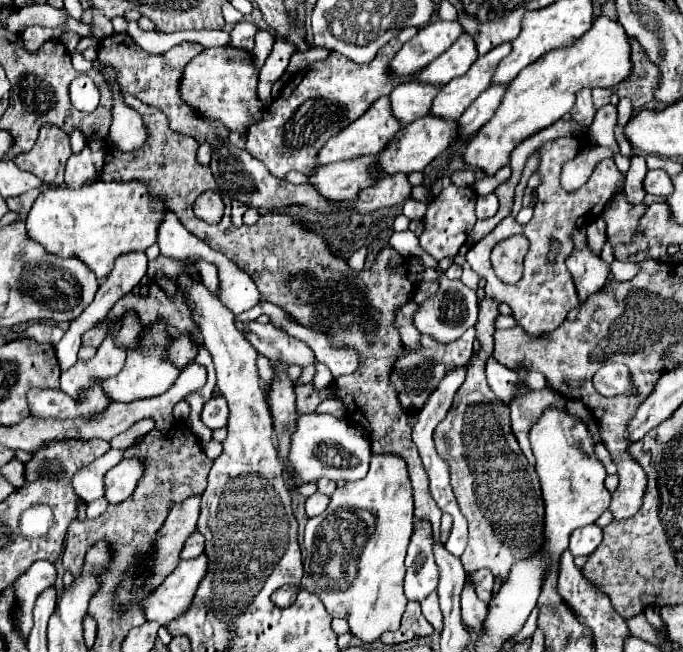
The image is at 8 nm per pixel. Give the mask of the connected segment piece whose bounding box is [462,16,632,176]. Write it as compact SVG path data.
M598 16L592 28L574 42L570 48L560 48L544 54L534 64L526 66L510 84L502 98L502 104L494 116L478 130L478 134L468 144L462 154L464 164L480 168L486 176L494 176L502 166L508 166L512 150L532 134L552 126L574 106L574 94L582 88L614 86L628 78L632 70L630 64L630 44L622 24L610 18Z

